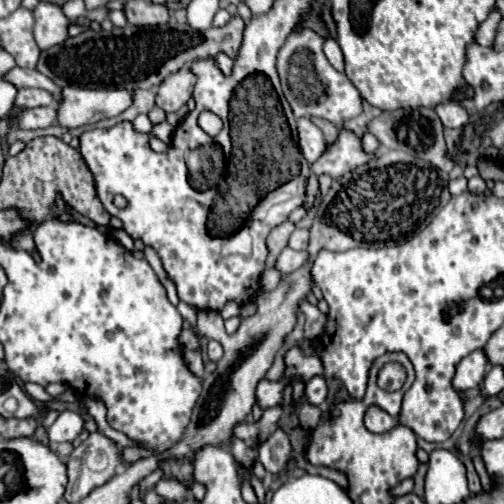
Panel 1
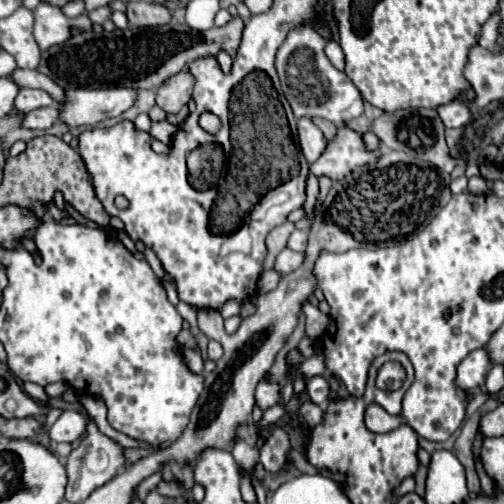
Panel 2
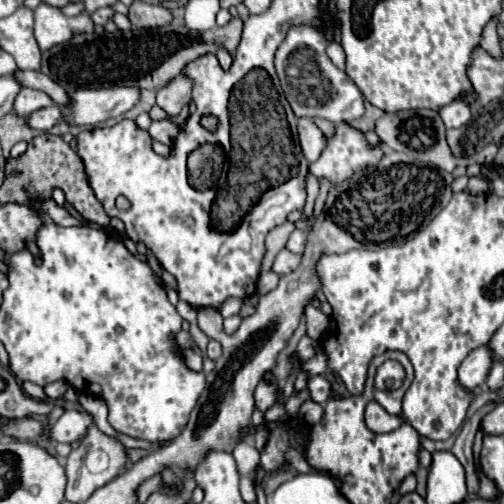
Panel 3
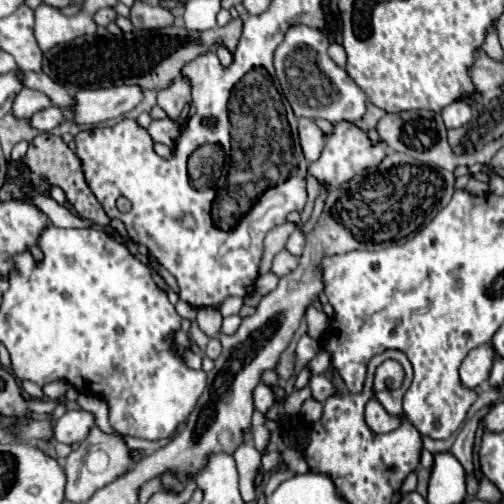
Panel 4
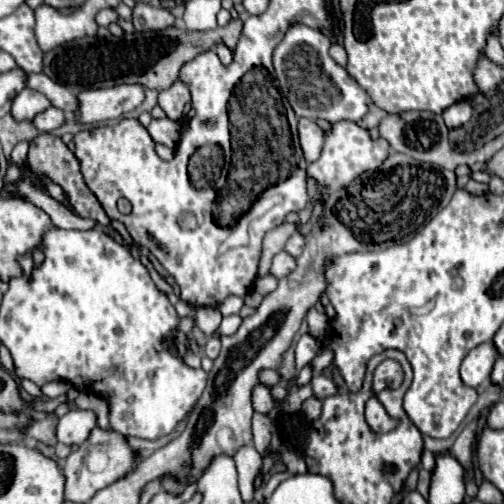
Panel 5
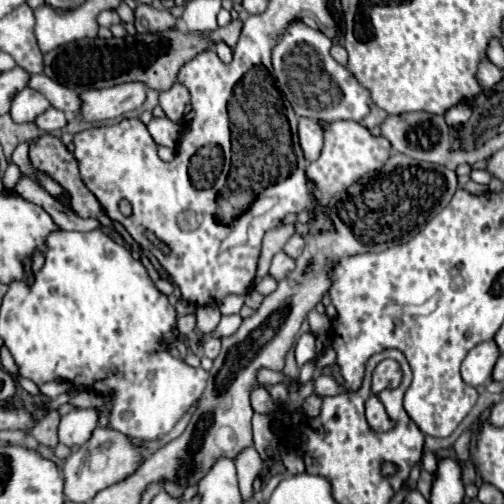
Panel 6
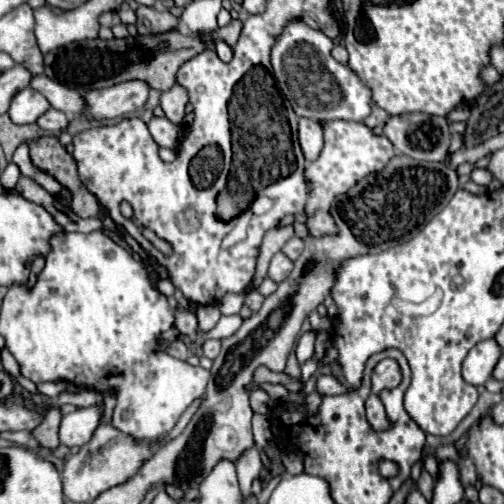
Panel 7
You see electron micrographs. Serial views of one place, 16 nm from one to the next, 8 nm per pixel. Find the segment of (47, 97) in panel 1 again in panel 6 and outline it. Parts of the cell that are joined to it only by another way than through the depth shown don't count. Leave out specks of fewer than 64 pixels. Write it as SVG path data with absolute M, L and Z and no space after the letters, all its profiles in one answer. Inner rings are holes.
M24 88L24 92L18 92L12 100L10 106L10 118L16 124L24 124L24 122L34 122L42 112L46 112L50 108L48 100L32 90L32 88Z

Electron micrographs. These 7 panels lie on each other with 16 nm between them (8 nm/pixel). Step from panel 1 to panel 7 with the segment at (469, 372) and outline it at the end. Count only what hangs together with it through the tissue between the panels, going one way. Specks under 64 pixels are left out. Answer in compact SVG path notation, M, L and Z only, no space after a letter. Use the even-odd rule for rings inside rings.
M488 338L488 340L482 340L480 344L476 344L468 352L468 356L462 364L464 380L474 386L484 384L492 376L492 370L500 356L502 356L502 352L500 352L500 344L496 344L496 338Z

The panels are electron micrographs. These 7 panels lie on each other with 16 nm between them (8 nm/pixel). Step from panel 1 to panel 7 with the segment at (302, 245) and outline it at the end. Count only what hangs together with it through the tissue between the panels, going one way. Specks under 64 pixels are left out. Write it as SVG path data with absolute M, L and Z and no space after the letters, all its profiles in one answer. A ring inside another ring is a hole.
M294 236L294 238L290 238L290 240L284 244L282 254L284 254L284 256L288 256L290 260L296 260L296 258L300 256L302 248L304 248L304 242L302 242L298 236Z

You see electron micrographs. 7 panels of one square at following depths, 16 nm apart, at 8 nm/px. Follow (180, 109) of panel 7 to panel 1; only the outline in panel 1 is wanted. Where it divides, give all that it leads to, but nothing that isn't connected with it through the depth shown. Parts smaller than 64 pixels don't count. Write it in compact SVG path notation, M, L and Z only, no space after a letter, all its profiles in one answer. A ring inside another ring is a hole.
M184 66L180 72L168 76L156 94L156 104L164 112L178 112L192 96L192 88L196 84L196 76L190 72L188 66Z

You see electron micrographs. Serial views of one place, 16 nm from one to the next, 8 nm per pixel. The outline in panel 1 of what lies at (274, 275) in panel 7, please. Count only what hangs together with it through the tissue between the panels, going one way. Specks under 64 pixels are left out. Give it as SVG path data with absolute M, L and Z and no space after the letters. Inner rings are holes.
M284 248L282 254L276 260L276 270L280 274L290 274L290 272L298 270L306 260L308 260L308 254L306 252L296 252L292 248Z

